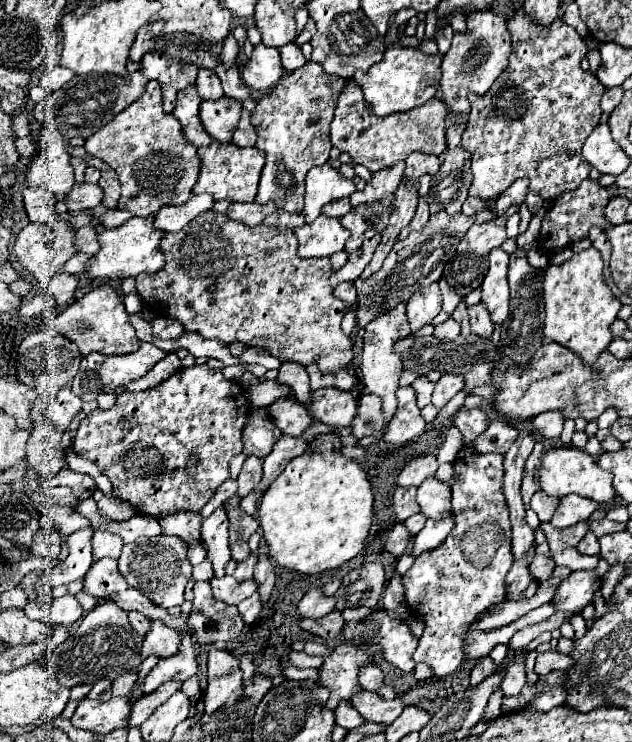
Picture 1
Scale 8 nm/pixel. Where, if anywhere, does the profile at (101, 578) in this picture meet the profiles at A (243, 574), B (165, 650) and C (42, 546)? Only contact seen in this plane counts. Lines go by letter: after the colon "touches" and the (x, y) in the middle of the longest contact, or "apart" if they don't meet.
A: apart
B: touches (164, 623)
C: apart

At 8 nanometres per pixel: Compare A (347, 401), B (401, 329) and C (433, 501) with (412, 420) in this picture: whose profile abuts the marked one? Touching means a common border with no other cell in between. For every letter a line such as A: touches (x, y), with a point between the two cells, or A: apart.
A: apart
B: touches (394, 413)
C: apart

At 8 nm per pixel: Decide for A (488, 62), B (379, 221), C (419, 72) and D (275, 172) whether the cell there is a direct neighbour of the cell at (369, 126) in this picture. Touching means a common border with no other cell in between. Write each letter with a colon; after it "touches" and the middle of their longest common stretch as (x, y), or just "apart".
A: touches (444, 103)
B: apart
C: touches (409, 109)
D: touches (333, 119)

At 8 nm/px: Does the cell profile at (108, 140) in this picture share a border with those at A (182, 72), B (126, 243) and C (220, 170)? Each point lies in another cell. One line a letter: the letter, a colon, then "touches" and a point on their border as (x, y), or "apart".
A: touches (161, 95)
B: touches (142, 216)
C: touches (198, 170)

